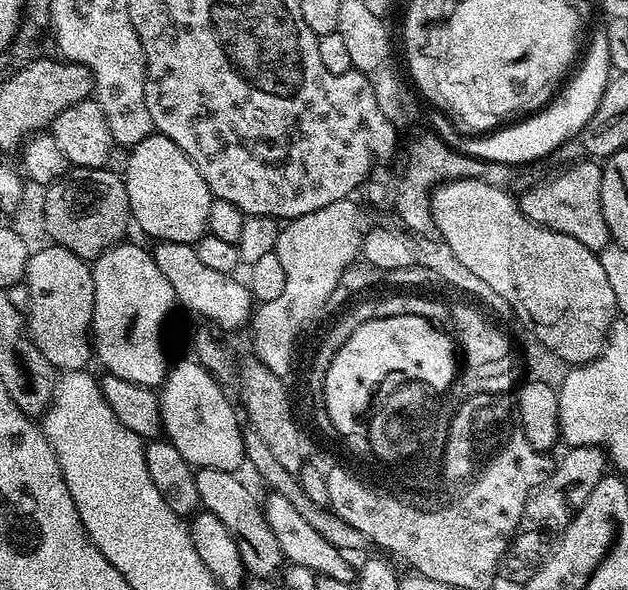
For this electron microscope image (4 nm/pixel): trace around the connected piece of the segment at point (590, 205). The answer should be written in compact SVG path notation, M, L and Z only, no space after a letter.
M583 158L577 164L561 170L557 176L536 184L533 188L525 187L519 193L520 209L526 218L536 224L546 226L558 234L578 238L582 246L591 252L600 253L610 243L606 218L602 214L602 167L595 159Z

